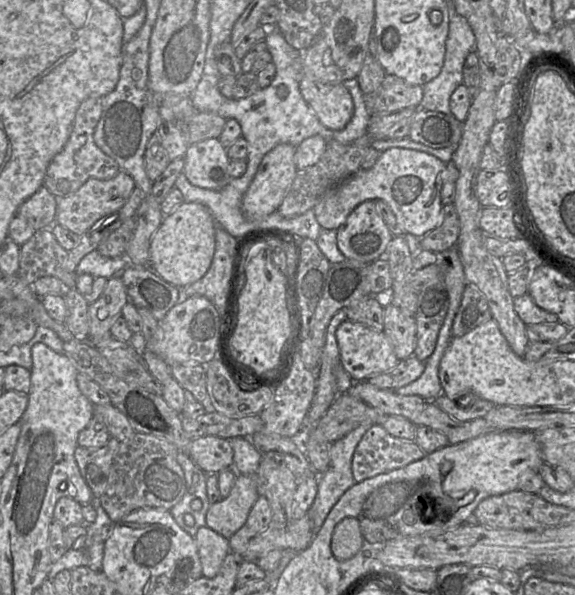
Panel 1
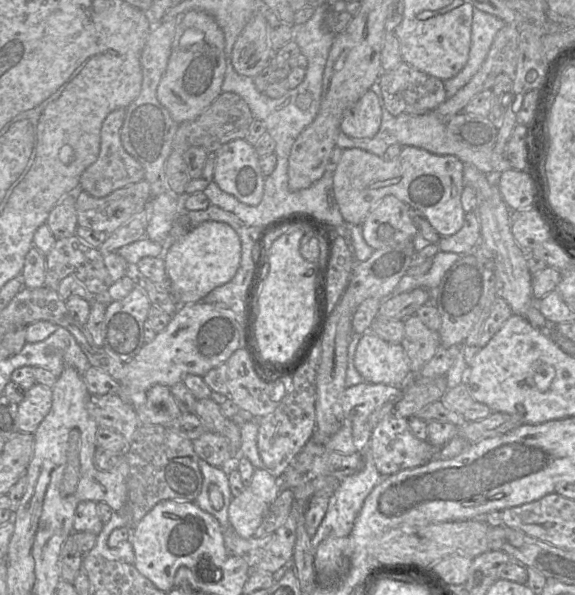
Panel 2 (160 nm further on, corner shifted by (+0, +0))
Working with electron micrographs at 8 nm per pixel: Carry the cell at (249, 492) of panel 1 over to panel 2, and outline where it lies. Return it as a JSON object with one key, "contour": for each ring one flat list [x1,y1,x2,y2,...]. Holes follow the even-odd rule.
{"contour":[[256,469,246,489,240,495,233,497,229,504,229,526,242,538,253,537,269,506,276,499,282,488,280,480,266,469]]}

